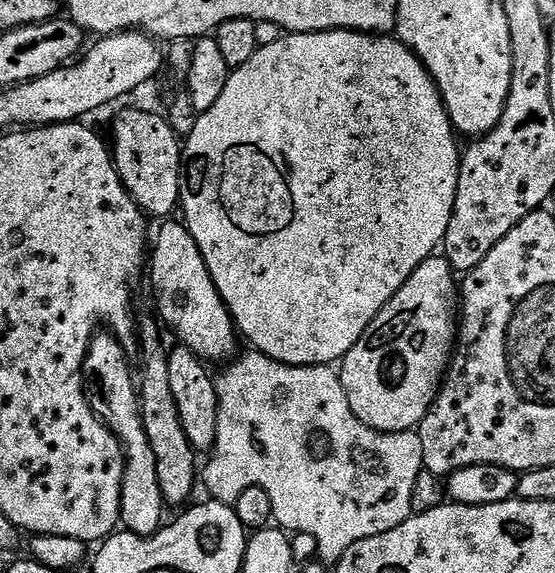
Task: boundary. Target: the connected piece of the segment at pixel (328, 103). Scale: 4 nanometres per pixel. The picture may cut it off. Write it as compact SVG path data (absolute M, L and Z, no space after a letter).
M337 30L335 32L294 32L284 35L281 40L274 42L274 46L266 46L265 48L258 49L254 54L254 58L250 58L250 62L246 62L246 66L231 69L228 81L226 82L226 90L222 90L218 102L214 102L214 106L210 106L210 110L199 113L195 118L197 119L196 125L193 126L188 140L186 136L182 144L183 179L185 181L229 180L232 185L229 186L228 193L225 196L195 196L188 189L188 186L181 187L180 208L182 209L182 213L184 212L182 220L183 223L188 225L190 234L194 234L194 242L198 242L198 250L210 270L212 281L218 290L218 294L224 300L224 305L230 310L232 321L236 323L237 333L243 339L245 336L252 343L249 345L255 351L283 364L298 366L299 368L309 368L315 364L335 365L337 362L343 360L346 353L356 345L358 338L362 338L362 334L370 326L370 322L374 322L374 318L378 318L378 314L388 305L390 298L394 298L394 294L398 294L398 290L402 290L402 286L410 278L410 274L414 274L414 270L418 270L418 266L422 266L422 262L426 262L431 256L437 255L438 249L443 245L444 239L446 238L446 230L450 226L450 218L454 214L454 202L458 194L458 174L460 173L462 148L461 145L456 145L458 133L452 126L452 120L448 117L444 99L440 97L440 91L432 80L432 75L426 70L424 63L404 43L388 34L372 35L366 32L350 32L347 30Z

